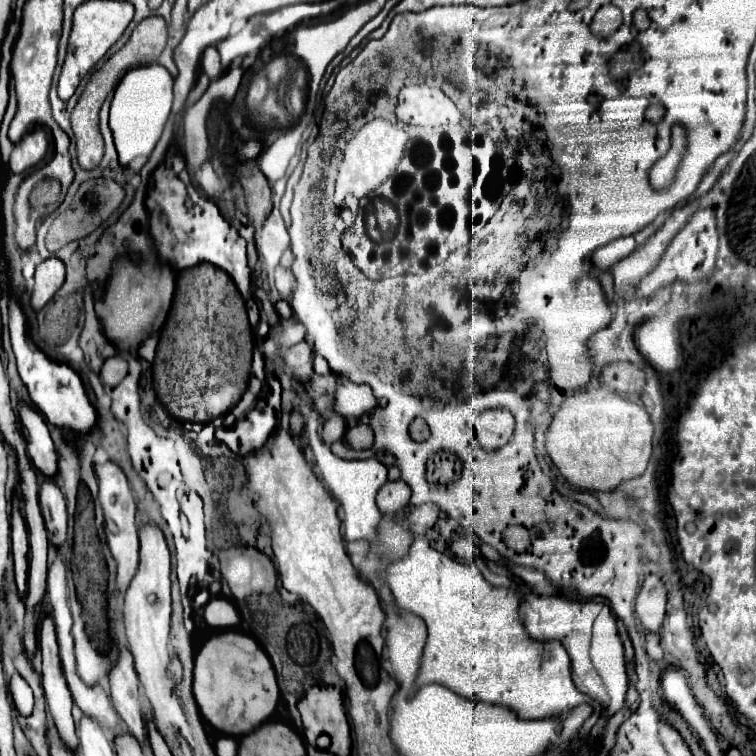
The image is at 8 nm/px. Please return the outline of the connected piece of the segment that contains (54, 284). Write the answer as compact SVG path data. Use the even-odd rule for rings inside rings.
M59 258L43 260L35 270L35 286L31 294L31 306L41 310L63 286L65 282L65 264Z

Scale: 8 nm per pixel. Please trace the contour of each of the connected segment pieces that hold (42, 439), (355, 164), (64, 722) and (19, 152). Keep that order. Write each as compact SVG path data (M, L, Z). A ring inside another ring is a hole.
M17 398L17 412L21 420L21 434L27 442L27 452L31 460L45 476L53 478L57 472L57 452L43 416L23 398Z
M375 118L367 122L345 148L345 158L341 162L337 186L335 186L335 204L341 206L349 194L355 198L363 198L373 190L377 190L389 176L393 176L395 168L403 158L407 140L409 134L403 128L393 126L383 118Z
M41 616L41 634L39 634L41 654L43 654L43 672L41 672L41 686L45 690L47 708L55 722L57 732L65 740L65 746L77 754L79 742L75 734L75 720L73 720L73 700L71 692L67 688L61 662L59 662L59 650L55 640L55 628L49 618Z
M43 130L27 134L11 152L9 168L13 174L23 174L31 166L35 166L47 152L47 136Z

